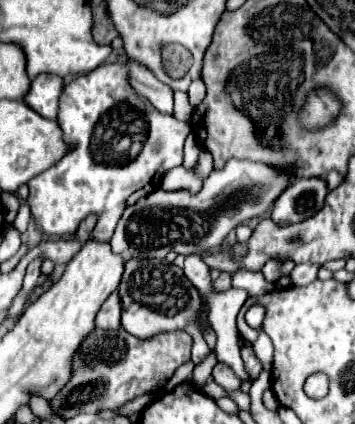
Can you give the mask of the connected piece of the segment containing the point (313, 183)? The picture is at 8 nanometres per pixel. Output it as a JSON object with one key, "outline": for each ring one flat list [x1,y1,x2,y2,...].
{"outline":[[320,177,296,179,274,203,272,219,278,225,292,225,314,217,328,195,326,181]]}

